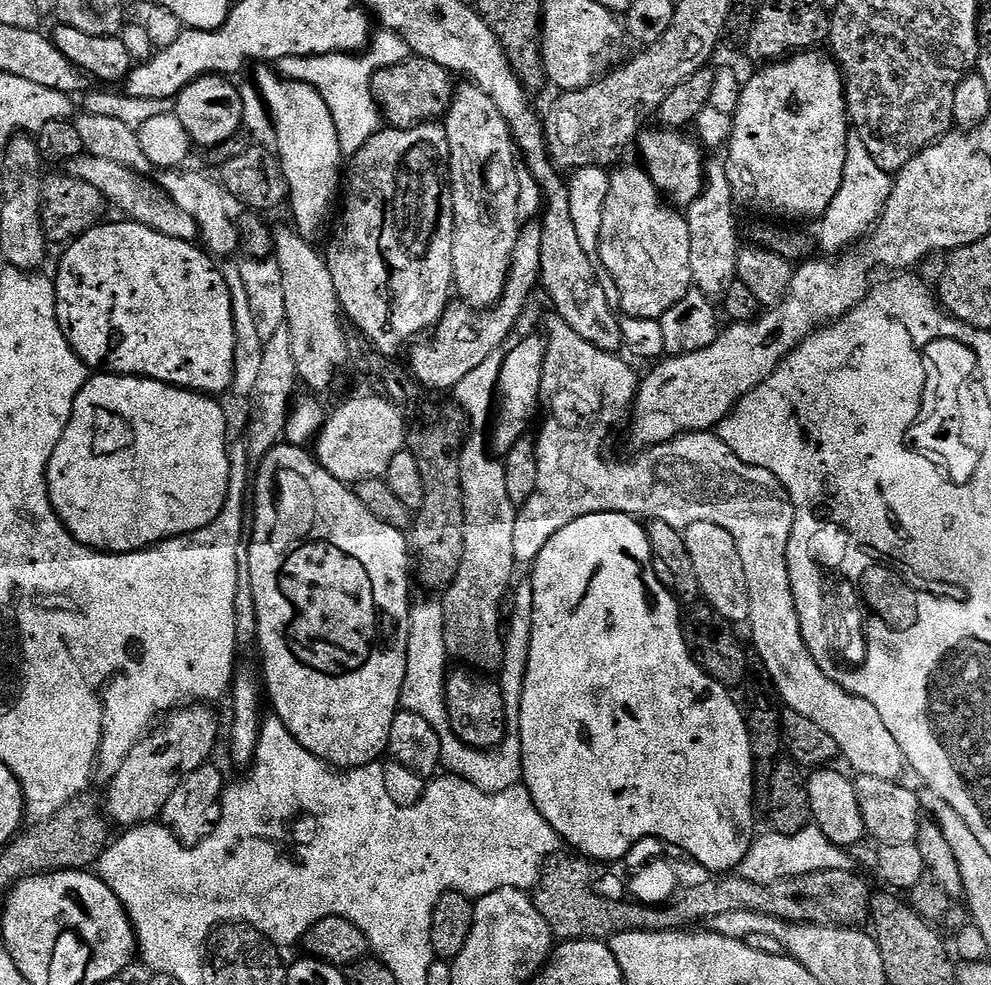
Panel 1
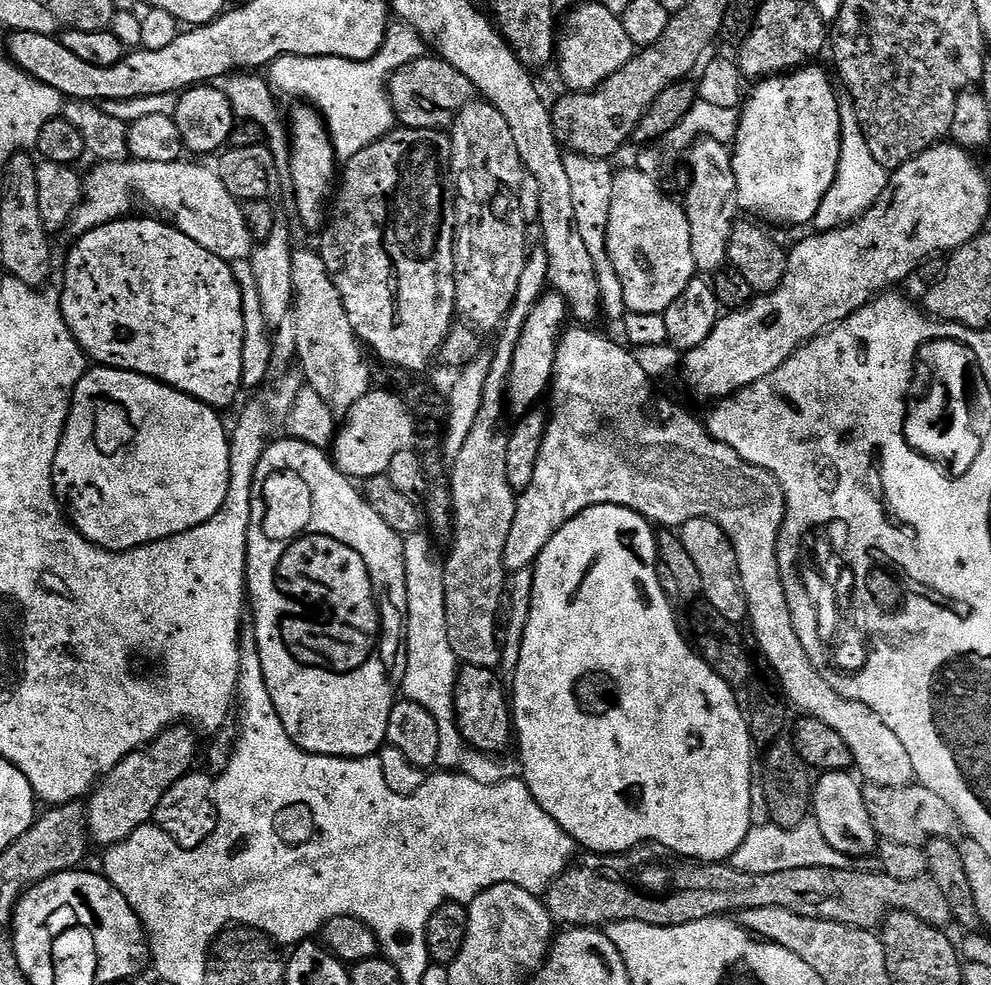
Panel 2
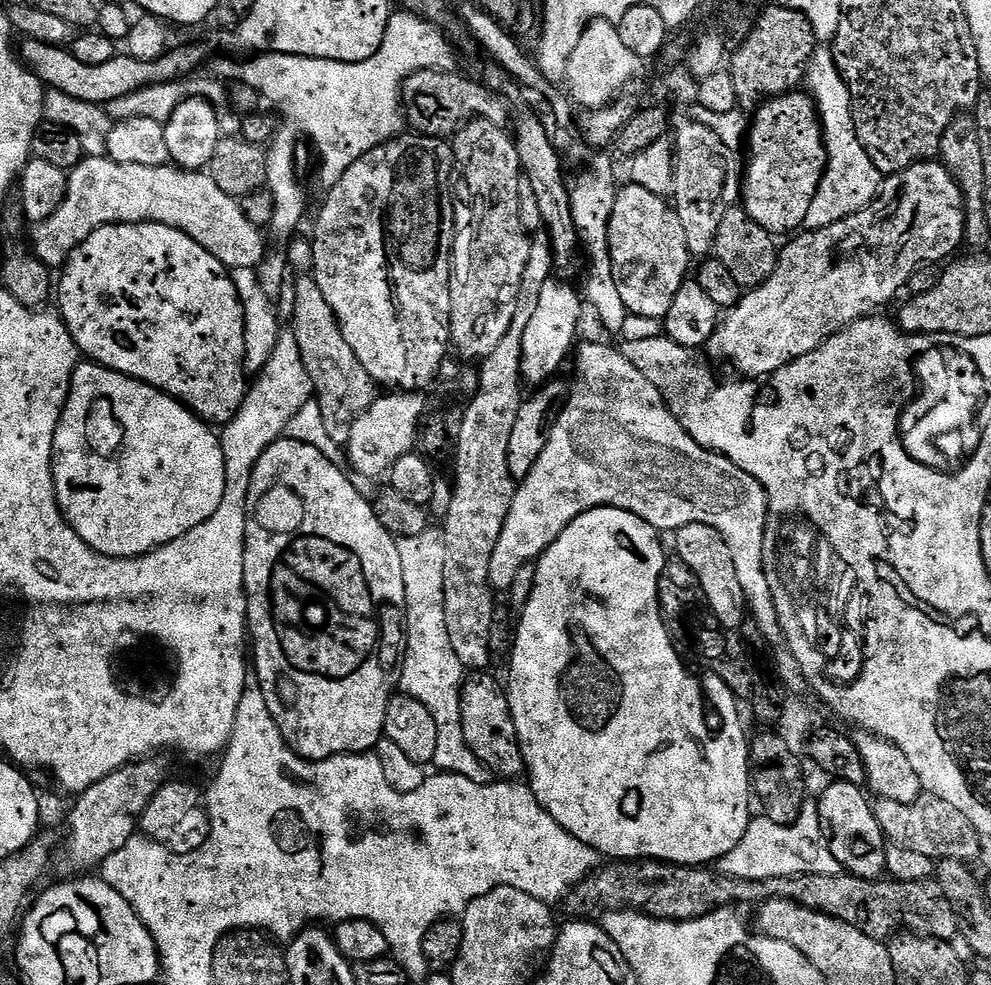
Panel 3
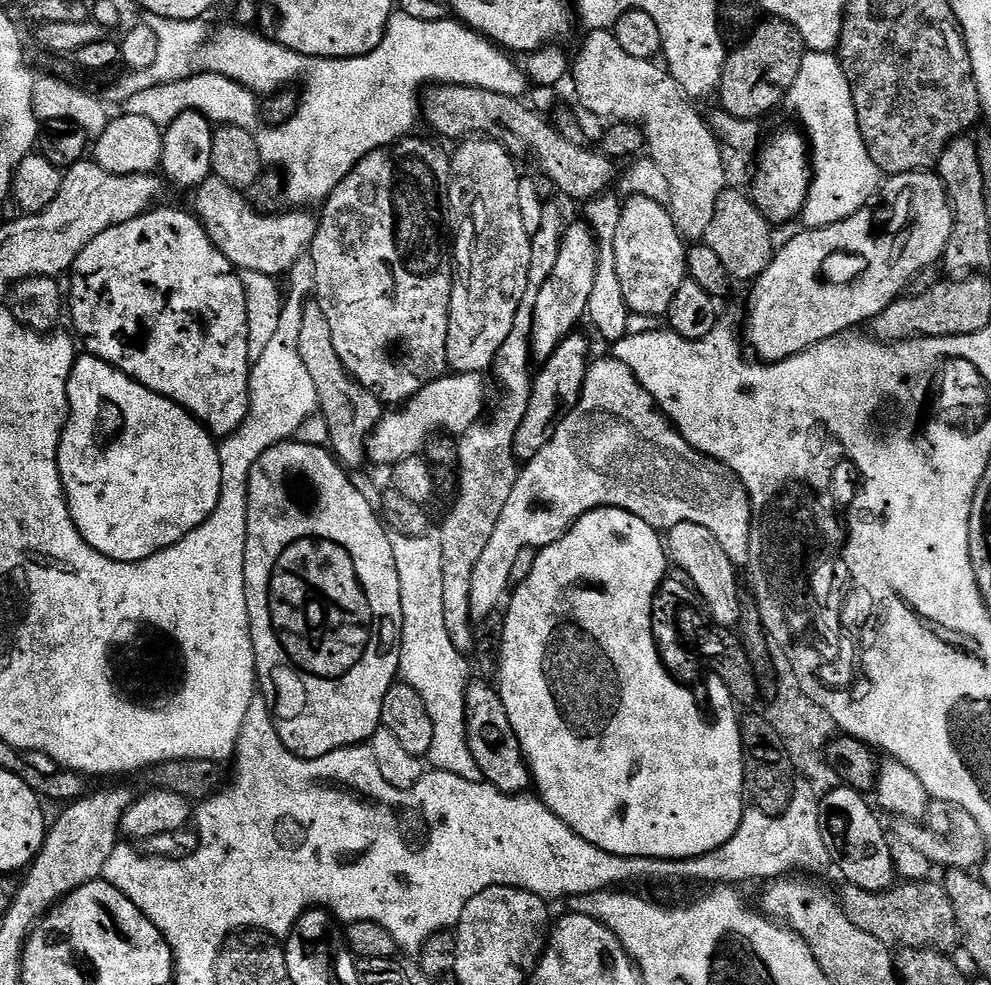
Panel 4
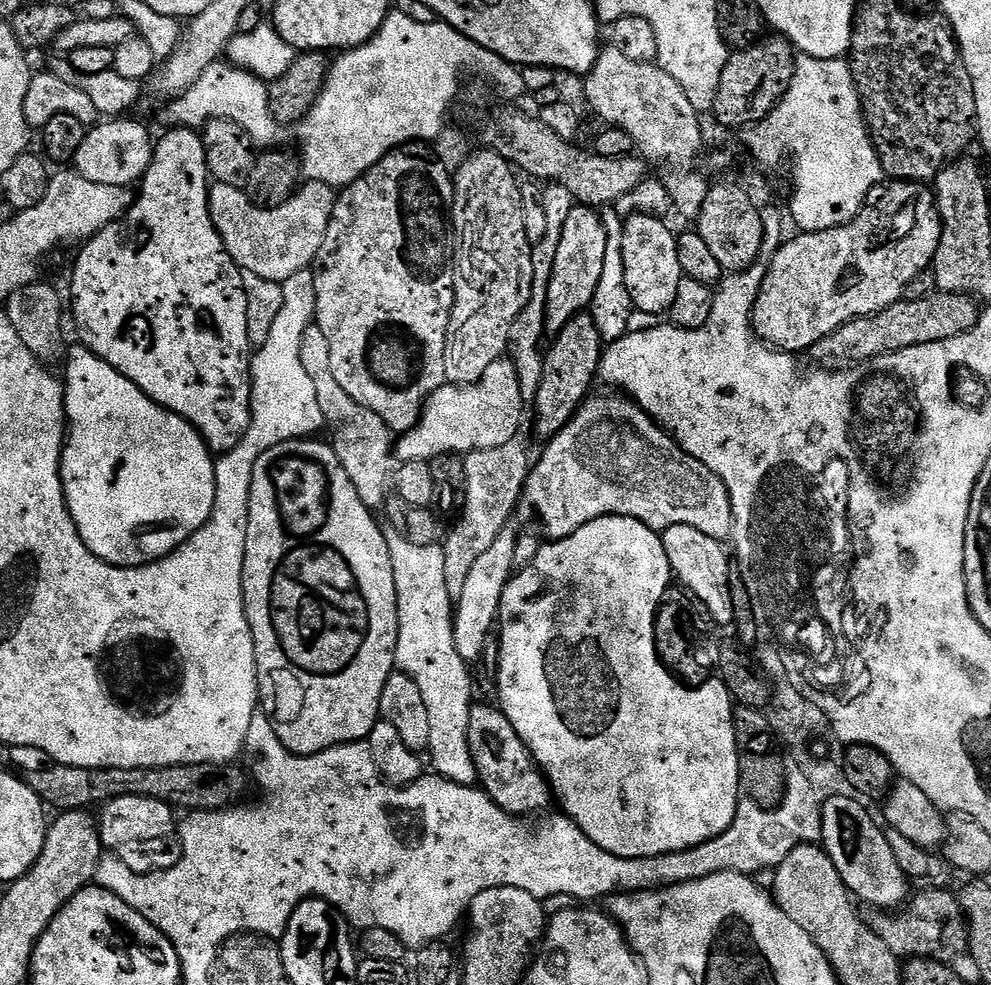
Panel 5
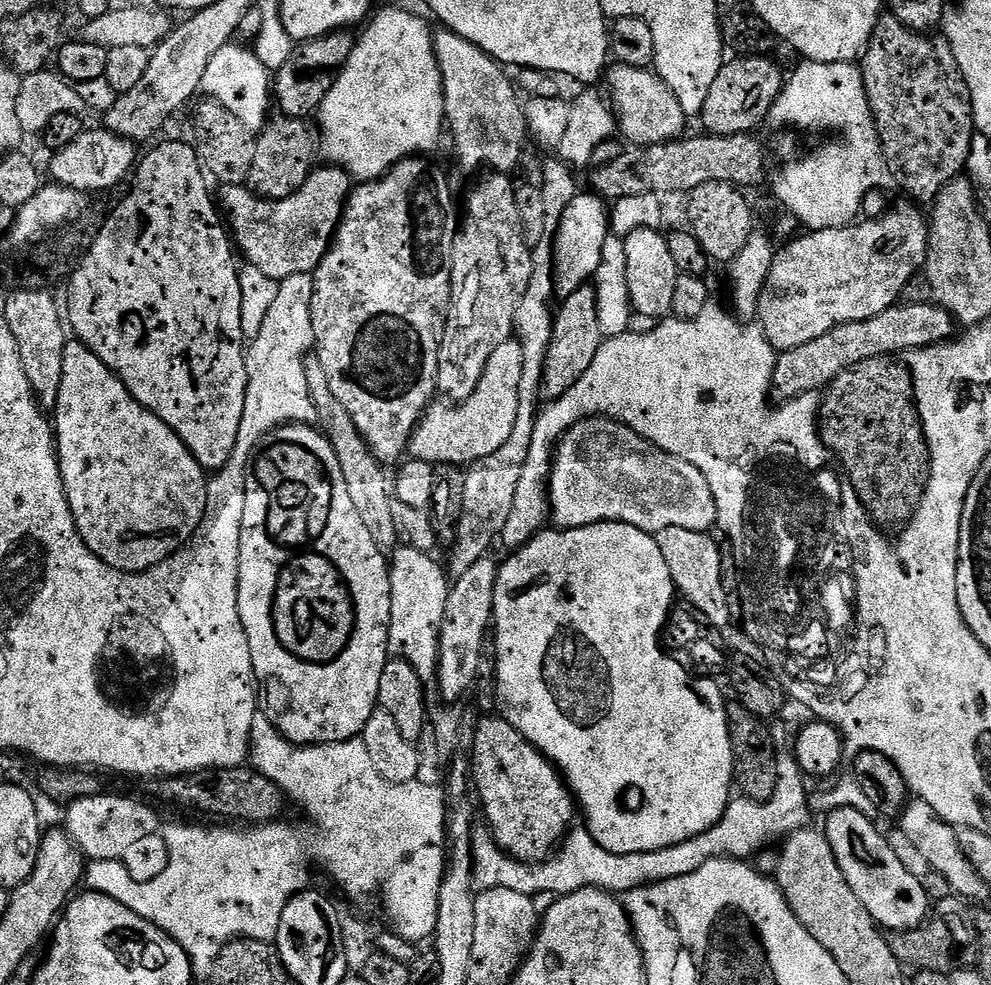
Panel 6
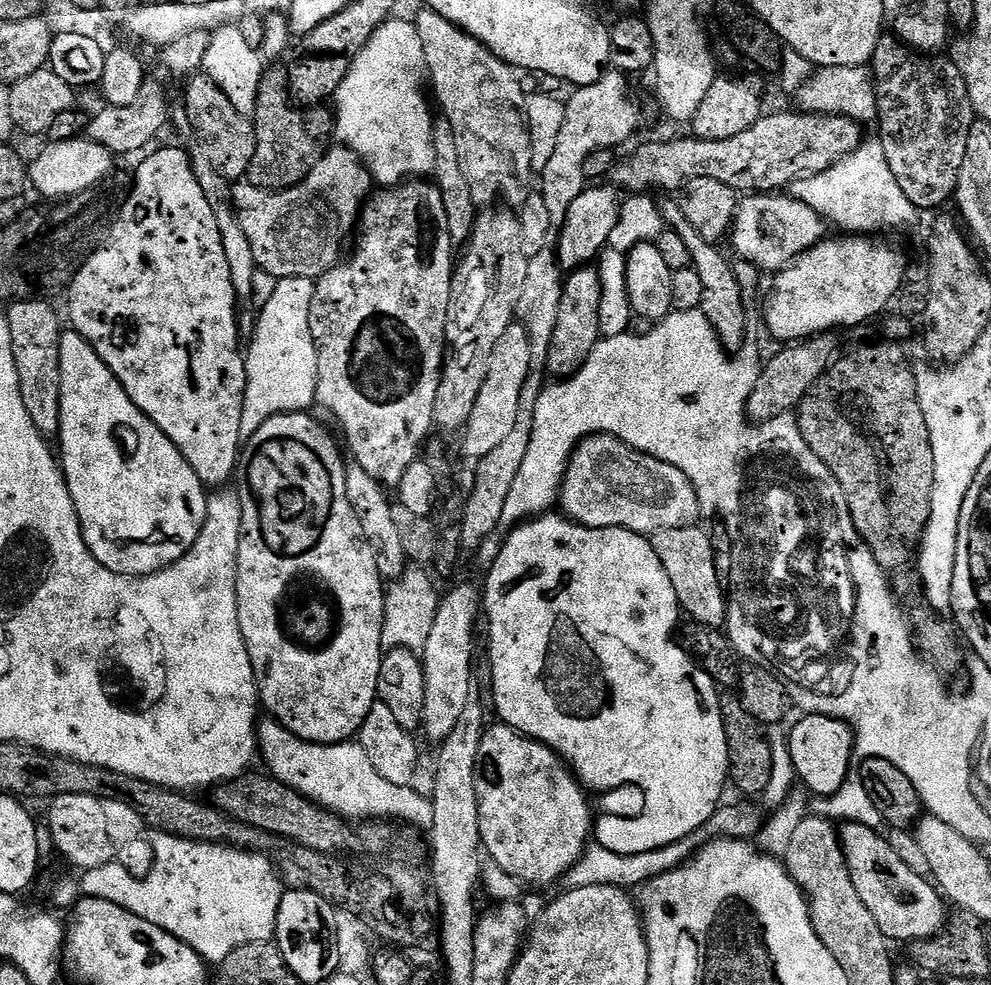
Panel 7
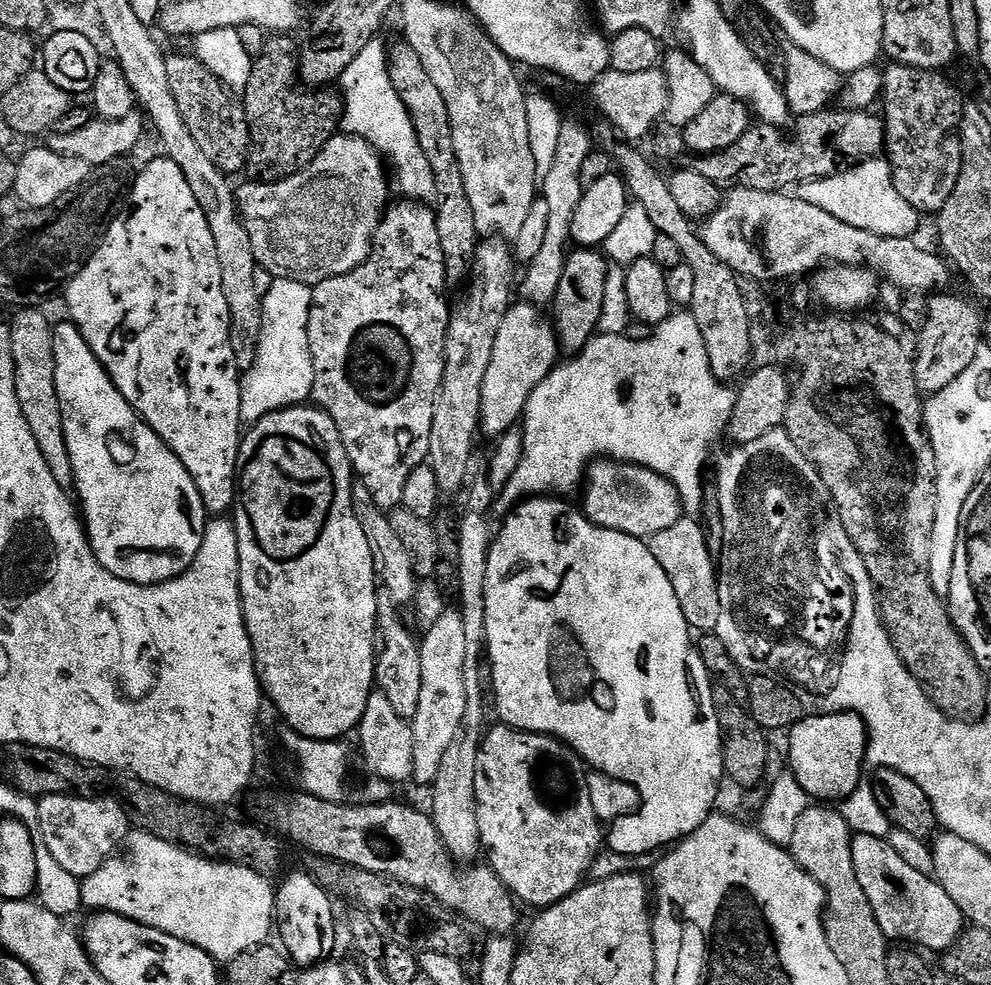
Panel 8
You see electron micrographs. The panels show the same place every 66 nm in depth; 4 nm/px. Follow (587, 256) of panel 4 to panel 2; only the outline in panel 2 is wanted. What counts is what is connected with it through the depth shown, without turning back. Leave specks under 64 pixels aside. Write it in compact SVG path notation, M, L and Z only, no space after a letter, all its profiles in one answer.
M551 290L545 291L535 306L530 310L526 322L522 326L522 334L518 334L518 346L514 346L514 362L510 362L510 378L508 379L508 395L506 397L506 408L512 412L516 418L523 418L541 403L540 399L545 399L549 391L552 375L554 374L554 358L558 354L558 342L562 329L569 323L570 313L568 303Z

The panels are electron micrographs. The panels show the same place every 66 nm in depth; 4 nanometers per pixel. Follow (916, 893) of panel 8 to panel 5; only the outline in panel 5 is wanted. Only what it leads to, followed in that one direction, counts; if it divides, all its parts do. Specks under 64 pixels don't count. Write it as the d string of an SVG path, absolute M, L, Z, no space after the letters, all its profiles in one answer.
M857 797L830 798L823 801L820 806L822 847L834 862L838 874L842 874L842 882L857 901L863 902L865 900L866 903L872 904L868 906L876 910L896 910L909 899L908 884L910 885L910 880L909 877L904 875L904 872L898 866L898 861L894 858L893 852L890 851L890 842L885 829L881 827L878 820L878 825L876 825L875 818L863 806L865 807Z

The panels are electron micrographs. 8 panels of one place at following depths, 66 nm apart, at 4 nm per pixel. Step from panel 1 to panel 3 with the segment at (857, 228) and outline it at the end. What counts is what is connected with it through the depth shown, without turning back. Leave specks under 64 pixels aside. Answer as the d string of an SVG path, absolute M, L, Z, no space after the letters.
M817 47L815 54L808 60L806 88L816 103L817 112L820 113L824 145L828 147L828 166L824 169L818 194L814 194L814 202L810 202L810 211L806 213L804 222L808 226L823 226L832 224L835 220L844 220L872 203L880 195L882 174L874 166L874 162L870 162L870 154L866 154L858 138L850 90L834 62L831 47Z

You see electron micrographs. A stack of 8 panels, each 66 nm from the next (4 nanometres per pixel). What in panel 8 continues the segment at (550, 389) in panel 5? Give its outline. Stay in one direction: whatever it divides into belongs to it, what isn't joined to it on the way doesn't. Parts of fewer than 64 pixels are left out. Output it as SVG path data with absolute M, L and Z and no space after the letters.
M577 247L567 253L562 270L562 282L558 282L556 298L550 308L550 312L553 312L551 315L554 317L556 343L563 355L565 352L565 357L571 358L579 354L591 342L592 337L597 335L599 318L603 314L609 265L605 253L596 248Z

